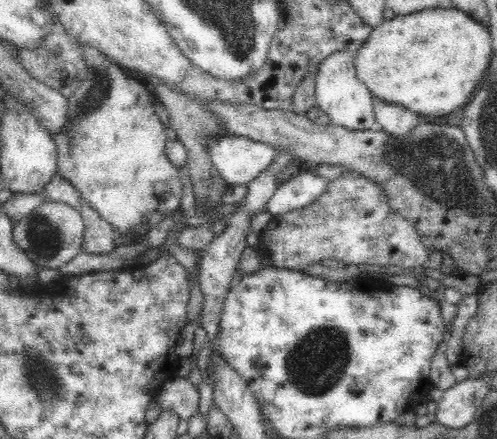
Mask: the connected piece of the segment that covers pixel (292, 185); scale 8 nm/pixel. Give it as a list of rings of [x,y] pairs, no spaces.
[[[309,171],[285,180],[267,202],[265,214],[275,218],[290,211],[303,209],[322,196],[329,182],[327,178]]]

